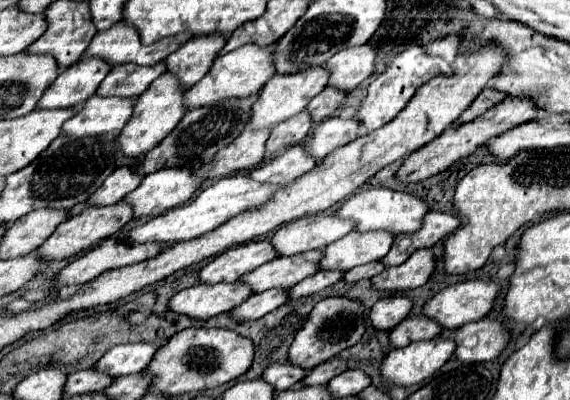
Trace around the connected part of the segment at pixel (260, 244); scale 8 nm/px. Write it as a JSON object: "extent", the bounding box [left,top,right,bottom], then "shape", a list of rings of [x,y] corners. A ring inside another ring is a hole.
{"extent":[199,241,277,283],"shape":[[[249,241],[217,255],[209,265],[199,271],[199,279],[201,283],[237,281],[241,275],[257,269],[267,261],[273,261],[275,257],[277,249],[271,245],[271,241]]]}

